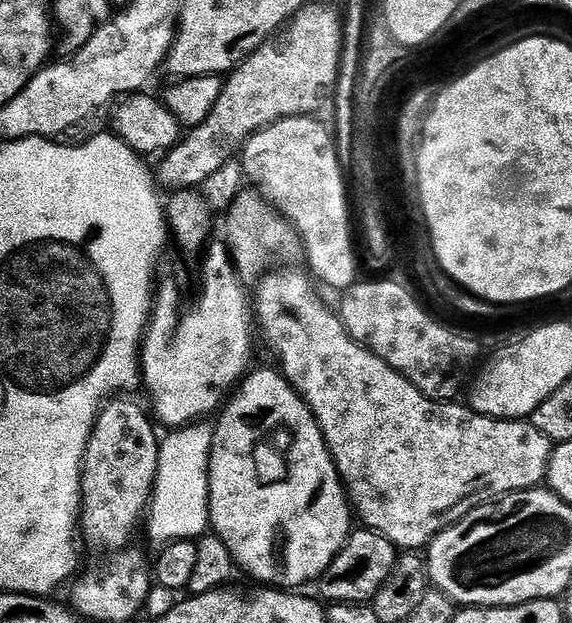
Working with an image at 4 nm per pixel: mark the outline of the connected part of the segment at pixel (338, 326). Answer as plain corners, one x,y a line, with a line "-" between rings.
278,267
267,270
265,274
257,280
258,299
256,295
256,323
260,328
260,335
270,342
272,350
278,354
280,370
286,376
299,395
310,407
314,414
314,420
318,422
318,427
322,430
322,436
326,442
326,447
330,455
334,458
334,464
338,470
338,476
342,479
342,486
346,489
348,502
352,508
353,514
363,519
361,521
371,531
383,535
390,543
393,543
398,549
420,549
425,548
430,540
442,531
447,531
453,523
459,523
465,517
471,507
478,506
479,503
493,501
503,495
509,495
511,491
528,491
537,488
546,478
546,470
550,464
550,453
552,444
544,433
540,433
534,428
530,421
511,421
508,419
490,419
487,415
478,415
471,411
469,406
459,404
454,401
439,401
429,399
416,385
409,383
398,371
393,371
379,355
373,355
368,348
357,343
352,336
346,332
346,326
343,325
341,318
334,315
326,308
326,303
320,296
314,292
316,283
305,270
298,267

